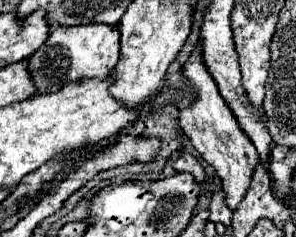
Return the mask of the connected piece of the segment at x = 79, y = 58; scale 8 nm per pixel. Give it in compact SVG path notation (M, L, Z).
M89 24L75 28L55 28L47 42L29 58L29 72L39 94L57 92L63 84L83 78L107 78L119 60L119 28L109 24Z

